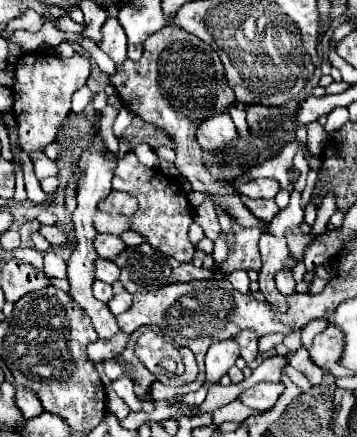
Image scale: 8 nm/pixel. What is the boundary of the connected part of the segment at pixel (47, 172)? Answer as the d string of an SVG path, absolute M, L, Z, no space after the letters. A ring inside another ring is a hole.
M34 154L32 156L32 162L34 162L34 168L36 168L36 178L42 180L46 176L56 176L58 178L58 164L54 160L50 160L46 154Z

